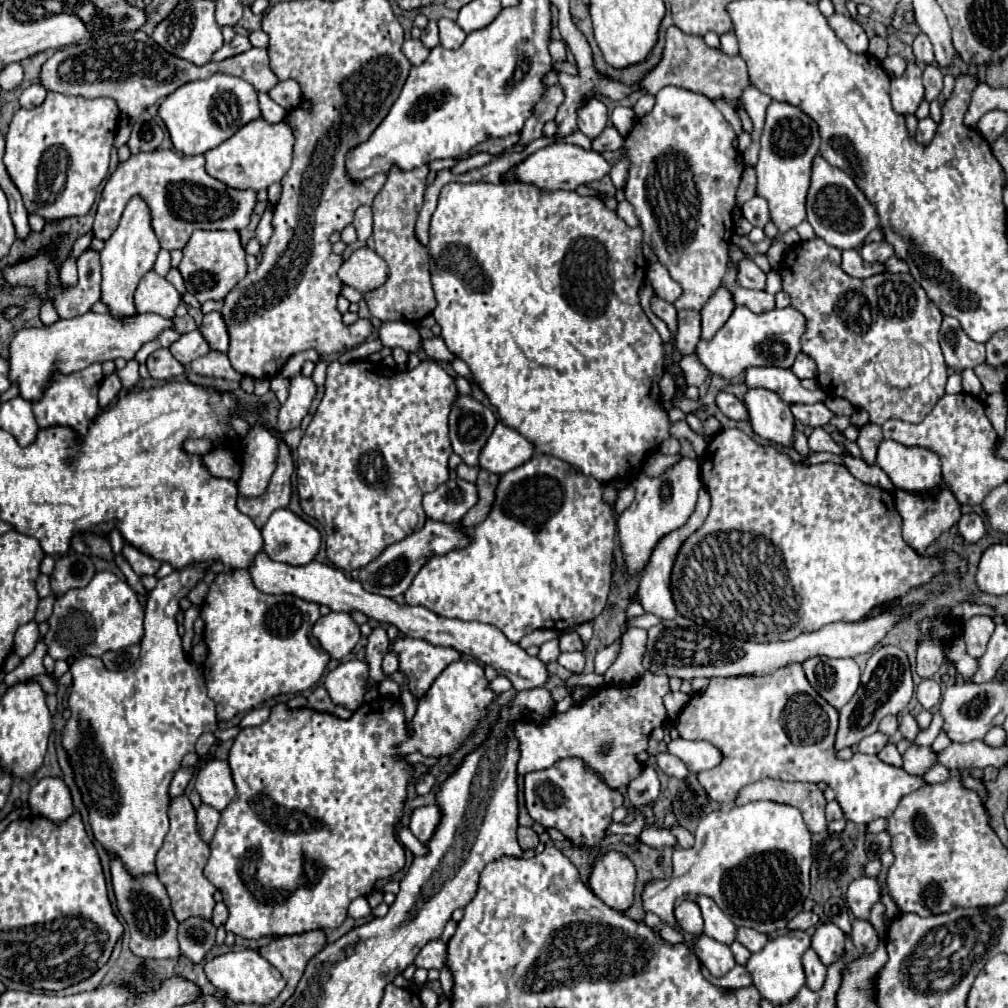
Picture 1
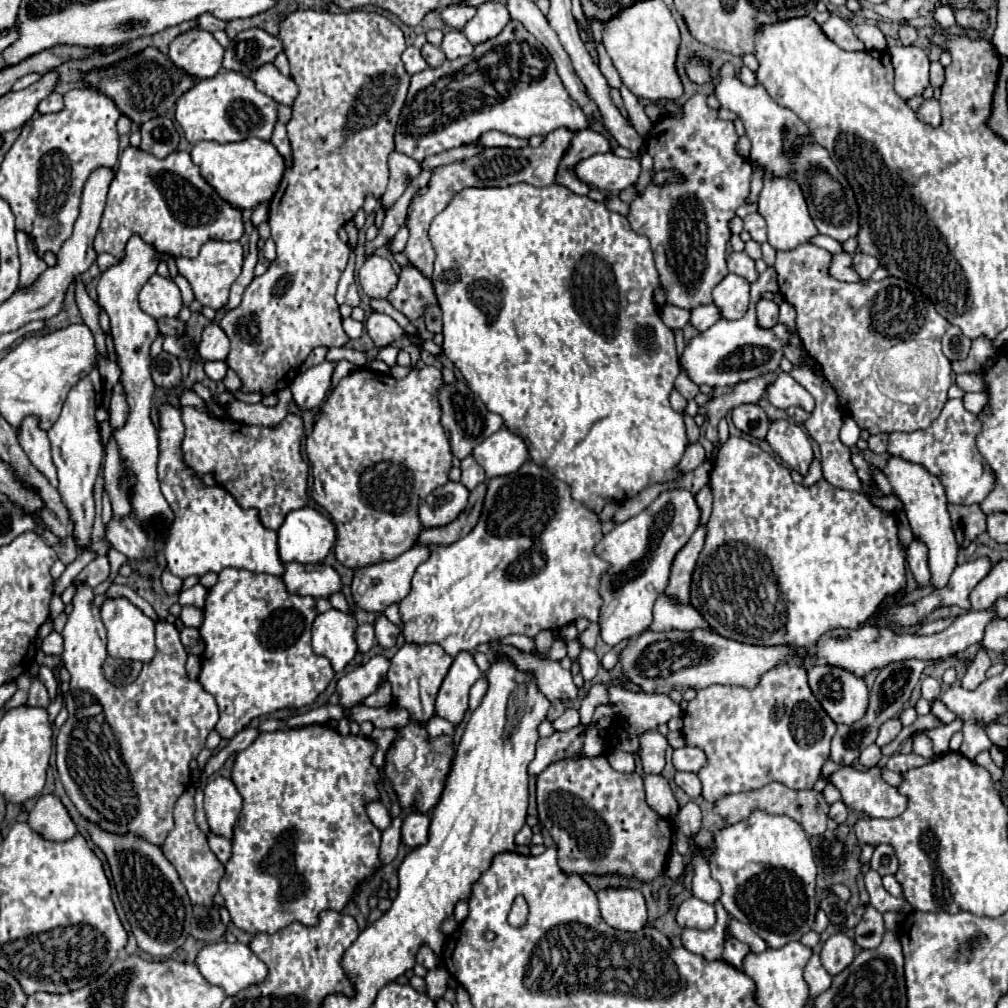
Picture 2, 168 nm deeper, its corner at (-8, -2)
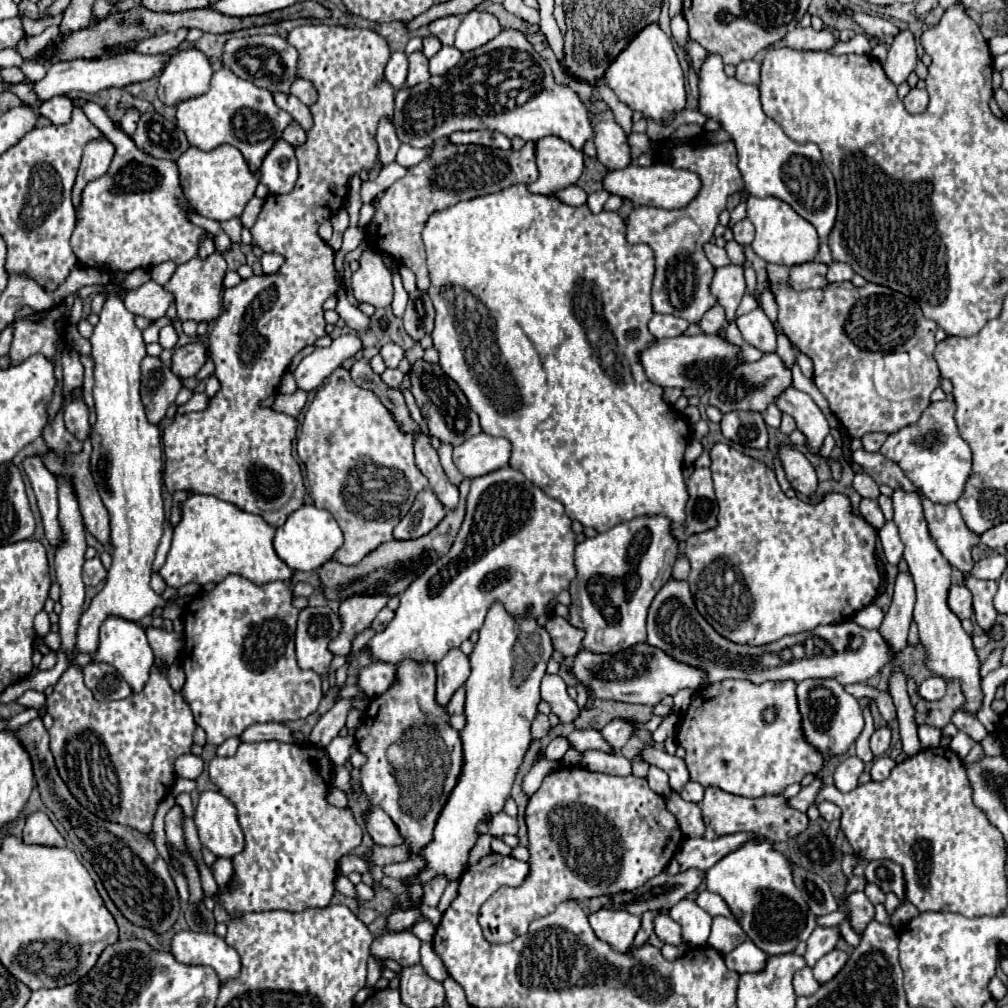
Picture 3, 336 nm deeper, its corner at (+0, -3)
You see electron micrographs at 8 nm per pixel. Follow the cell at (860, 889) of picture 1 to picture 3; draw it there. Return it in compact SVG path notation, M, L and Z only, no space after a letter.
M816 927L806 941L808 943L808 951L804 955L806 963L812 967L822 955L826 955L836 947L838 939L840 939L838 927Z

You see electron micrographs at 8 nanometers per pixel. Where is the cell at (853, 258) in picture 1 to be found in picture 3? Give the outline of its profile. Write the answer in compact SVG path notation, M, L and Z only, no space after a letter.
M812 261L812 263L800 263L800 267L792 267L790 271L790 285L794 289L822 289L828 285L824 279L828 271L826 263Z

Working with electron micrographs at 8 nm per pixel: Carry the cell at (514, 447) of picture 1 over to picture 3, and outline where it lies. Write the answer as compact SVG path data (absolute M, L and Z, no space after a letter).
M480 433L454 449L454 463L464 477L474 479L506 467L510 453L508 439Z

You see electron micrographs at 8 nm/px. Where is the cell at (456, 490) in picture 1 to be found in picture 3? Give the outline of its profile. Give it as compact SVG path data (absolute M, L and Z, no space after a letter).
M424 489L420 491L420 495L416 495L416 501L412 509L406 513L406 517L402 517L402 521L396 525L394 537L396 539L422 537L428 531L432 531L444 519L444 515L446 511L440 499L436 499L436 495L432 495L430 489Z

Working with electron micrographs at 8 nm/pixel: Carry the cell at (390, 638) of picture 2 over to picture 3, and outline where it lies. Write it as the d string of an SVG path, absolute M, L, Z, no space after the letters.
M384 607L378 615L376 615L376 619L372 621L372 629L376 631L376 633L380 633L380 631L384 631L384 627L392 621L392 617L394 617L394 611L390 611L388 607Z

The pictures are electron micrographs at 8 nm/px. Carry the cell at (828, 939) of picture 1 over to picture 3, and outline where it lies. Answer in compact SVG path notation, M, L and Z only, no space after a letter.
M832 949L828 955L820 957L818 963L814 965L814 977L818 983L826 983L830 981L842 967L844 963L848 961L848 955L840 949Z

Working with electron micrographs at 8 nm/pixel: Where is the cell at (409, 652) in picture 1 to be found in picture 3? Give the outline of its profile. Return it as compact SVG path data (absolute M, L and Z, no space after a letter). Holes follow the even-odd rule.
M404 659L404 663L396 665L396 683L384 695L370 701L366 717L356 731L358 749L368 757L366 765L360 769L364 793L376 807L382 807L390 815L404 837L402 847L376 845L372 851L372 863L376 865L406 861L410 851L418 853L432 839L436 817L460 775L460 733L448 725L448 713L436 703L434 693L434 663L412 663L412 659ZM392 743L408 749L408 761L402 771L394 769L386 757L386 749Z

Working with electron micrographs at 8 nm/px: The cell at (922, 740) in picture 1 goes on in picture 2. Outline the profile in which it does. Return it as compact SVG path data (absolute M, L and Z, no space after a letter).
M940 700L932 703L931 712L945 724L949 724L956 719L956 715L949 711Z

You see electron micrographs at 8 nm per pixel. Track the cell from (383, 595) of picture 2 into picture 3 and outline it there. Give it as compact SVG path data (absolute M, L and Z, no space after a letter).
M352 595L344 599L340 603L340 615L346 615L340 617L342 633L330 643L330 651L334 655L348 655L352 637L370 627L372 619L388 603L388 599L388 595Z

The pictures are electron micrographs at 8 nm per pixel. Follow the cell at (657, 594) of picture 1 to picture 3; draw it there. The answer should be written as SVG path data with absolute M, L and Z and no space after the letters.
M682 555L682 557L678 557L678 561L674 563L672 579L686 579L688 573L690 573L690 563L688 563L688 557Z

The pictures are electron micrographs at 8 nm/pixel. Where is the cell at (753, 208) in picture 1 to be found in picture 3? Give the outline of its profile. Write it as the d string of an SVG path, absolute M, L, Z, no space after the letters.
M742 219L738 223L734 223L732 227L732 233L734 233L734 239L740 243L740 245L750 245L752 239L754 239L754 227L748 219Z

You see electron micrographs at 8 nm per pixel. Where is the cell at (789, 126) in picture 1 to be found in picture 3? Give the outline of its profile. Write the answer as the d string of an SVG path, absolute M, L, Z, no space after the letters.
M752 197L748 199L748 219L756 227L756 237L752 241L752 249L758 257L766 263L780 263L780 265L798 265L816 259L816 251L820 245L816 229L802 219L788 203L776 197Z

